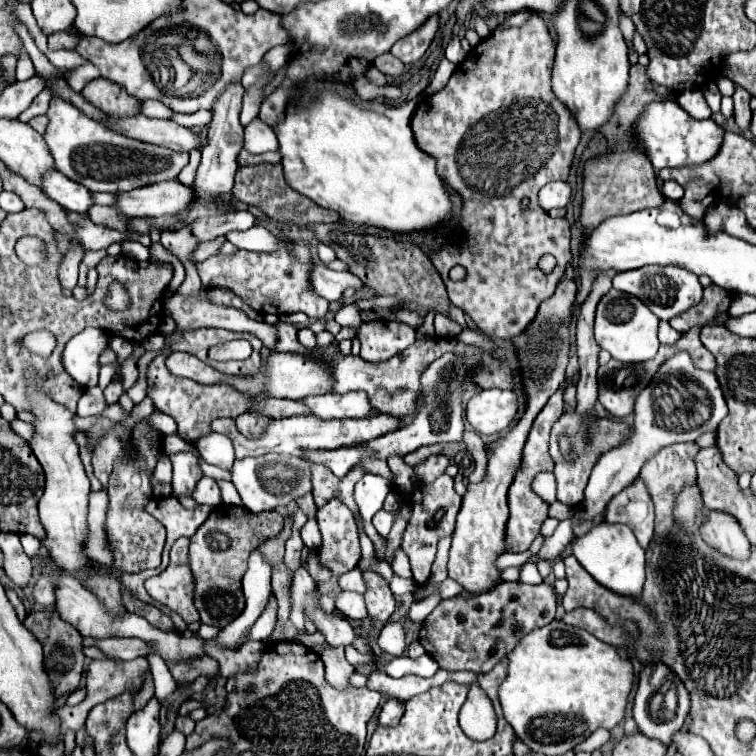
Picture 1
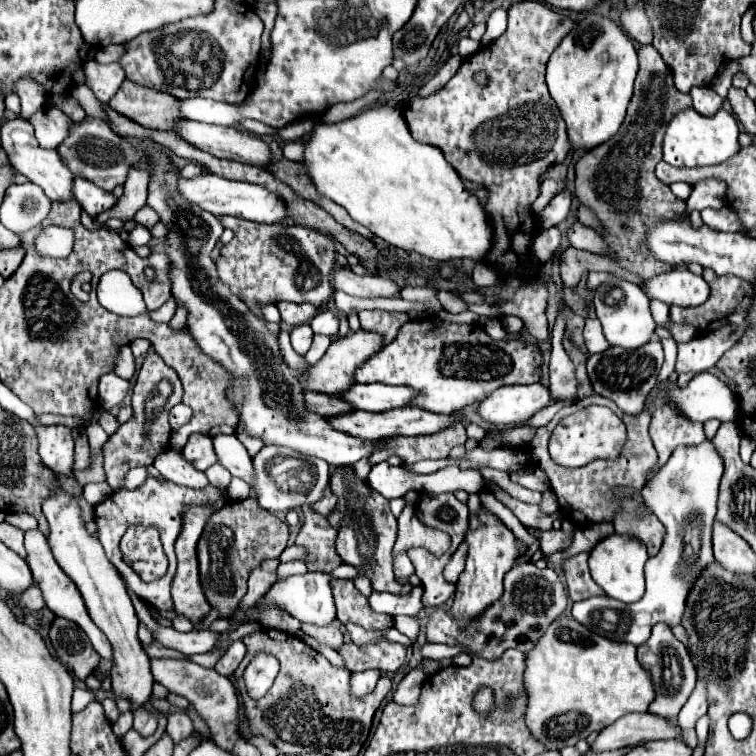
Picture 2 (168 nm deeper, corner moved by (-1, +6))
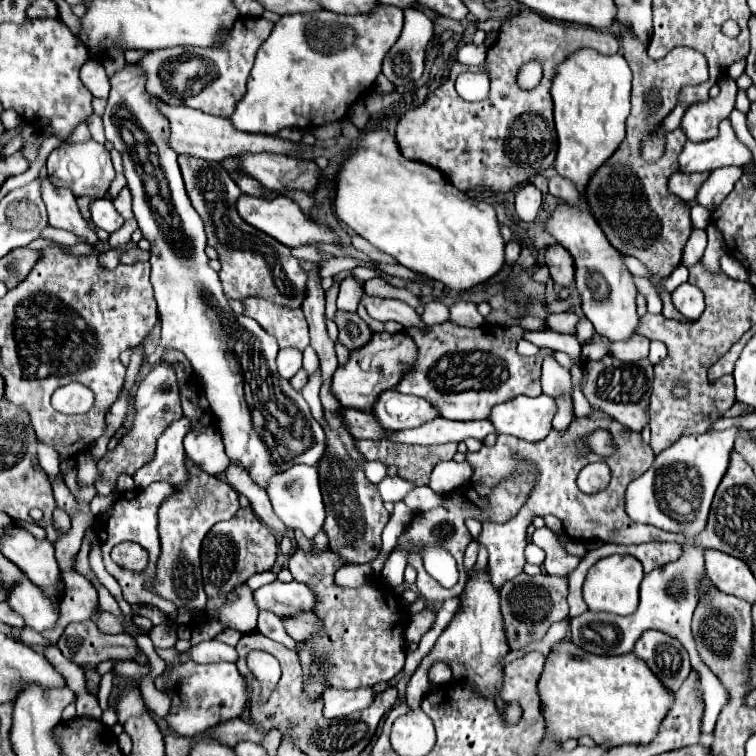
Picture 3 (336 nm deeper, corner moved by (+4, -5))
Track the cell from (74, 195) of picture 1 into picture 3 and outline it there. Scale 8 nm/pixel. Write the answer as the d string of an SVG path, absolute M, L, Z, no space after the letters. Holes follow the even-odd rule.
M96 199L96 203L92 203L90 211L92 211L92 223L98 229L104 229L108 233L118 231L122 227L122 223L124 223L124 219L114 209L114 205L112 205L110 199Z

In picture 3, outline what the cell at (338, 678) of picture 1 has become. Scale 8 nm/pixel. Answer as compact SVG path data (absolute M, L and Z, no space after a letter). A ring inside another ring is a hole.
M310 611L304 615L294 615L292 619L282 619L286 633L296 641L306 641L312 637L314 631L320 629L320 619Z

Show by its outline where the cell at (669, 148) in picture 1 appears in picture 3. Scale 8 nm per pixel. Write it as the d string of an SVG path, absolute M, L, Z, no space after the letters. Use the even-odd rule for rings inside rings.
M724 119L720 123L718 137L704 141L704 143L686 141L678 163L680 163L682 173L714 171L714 169L728 167L728 165L746 167L748 163L752 163L752 153L736 137L736 133L730 125L730 119Z

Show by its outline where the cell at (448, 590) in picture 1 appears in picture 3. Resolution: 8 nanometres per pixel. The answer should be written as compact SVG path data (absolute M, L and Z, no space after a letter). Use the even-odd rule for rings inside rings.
M472 541L472 543L468 545L468 549L466 549L466 555L464 555L464 567L466 567L468 571L470 571L470 569L474 567L474 563L476 563L478 549L480 549L480 545L478 545L476 541Z

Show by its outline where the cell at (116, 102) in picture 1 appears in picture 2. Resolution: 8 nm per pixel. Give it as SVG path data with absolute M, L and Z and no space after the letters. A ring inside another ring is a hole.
M123 80L117 94L109 100L109 106L137 124L155 130L169 130L173 120L181 118L177 112L177 98L137 86L131 80Z

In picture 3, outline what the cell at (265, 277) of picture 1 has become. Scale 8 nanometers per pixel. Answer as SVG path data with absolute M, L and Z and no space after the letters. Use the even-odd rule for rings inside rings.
M178 155L178 163L188 197L204 221L208 245L218 251L218 261L222 265L218 275L224 295L228 299L264 297L284 307L300 307L306 295L306 273L298 265L298 259L290 255L288 247L262 231L256 231L256 227L244 223L244 219L236 215L236 199L242 191L236 187L222 163L212 163L194 155Z

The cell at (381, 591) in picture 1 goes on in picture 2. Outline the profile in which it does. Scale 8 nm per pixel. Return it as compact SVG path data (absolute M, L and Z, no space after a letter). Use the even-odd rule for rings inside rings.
M351 466L337 468L333 472L331 488L339 496L337 508L343 514L343 526L337 536L337 554L341 556L341 560L349 566L359 568L371 580L373 592L391 592L391 594L409 592L411 584L399 584L393 576L391 550L397 540L397 518L389 510L389 500L369 490L365 482L359 482Z

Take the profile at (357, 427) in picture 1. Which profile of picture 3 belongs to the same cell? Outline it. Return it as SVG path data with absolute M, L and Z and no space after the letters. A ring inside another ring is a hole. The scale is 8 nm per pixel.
M444 417L434 419L432 423L426 423L416 429L406 431L394 431L388 439L394 443L412 443L412 445L442 445L450 441L466 441L468 437L484 439L488 433L494 433L496 429L492 423L486 421L450 421Z

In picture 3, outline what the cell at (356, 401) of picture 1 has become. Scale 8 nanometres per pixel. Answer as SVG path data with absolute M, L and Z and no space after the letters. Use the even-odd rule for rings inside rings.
M384 391L378 397L372 413L388 431L420 427L440 417L440 411L436 411L436 407L432 407L432 403L428 403L426 399L420 399L416 395L404 395L398 391Z

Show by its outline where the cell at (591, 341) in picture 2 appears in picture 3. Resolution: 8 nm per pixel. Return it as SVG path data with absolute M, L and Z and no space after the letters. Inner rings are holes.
M600 339L600 341L596 341L596 343L586 343L586 345L582 345L582 359L586 361L586 359L592 359L592 361L598 361L598 359L602 359L604 355L608 355L608 345L610 345L610 341L608 339Z

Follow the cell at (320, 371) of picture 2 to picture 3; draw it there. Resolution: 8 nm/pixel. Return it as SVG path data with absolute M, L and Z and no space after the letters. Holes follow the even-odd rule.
M406 331L374 333L366 347L352 351L350 361L344 367L338 367L334 373L332 391L342 407L370 411L372 403L376 403L376 395L380 395L380 391L392 389L400 381L400 375L412 367L412 363L416 363L416 343L410 339L410 335L406 335Z

